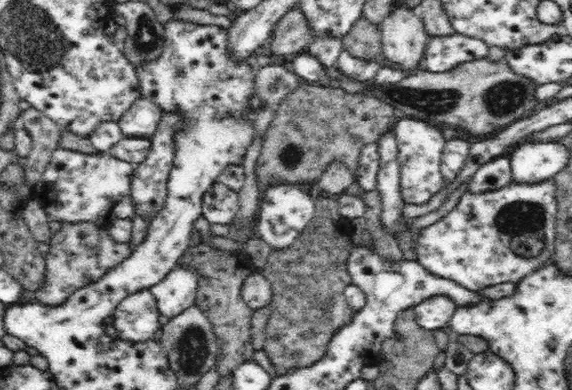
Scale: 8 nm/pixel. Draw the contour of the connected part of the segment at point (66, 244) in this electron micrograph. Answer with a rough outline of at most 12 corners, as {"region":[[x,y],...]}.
{"region":[[60,223],[37,303],[64,304],[131,257],[108,224]]}

